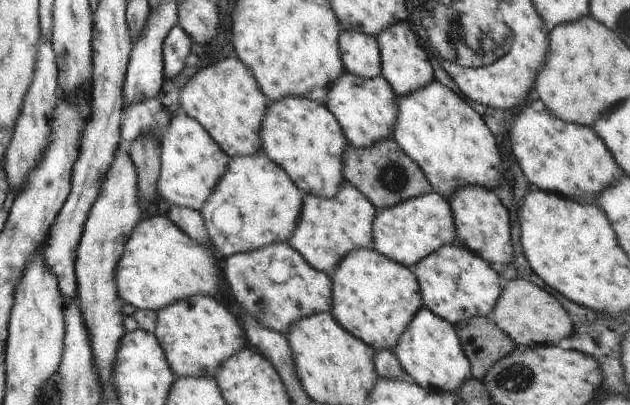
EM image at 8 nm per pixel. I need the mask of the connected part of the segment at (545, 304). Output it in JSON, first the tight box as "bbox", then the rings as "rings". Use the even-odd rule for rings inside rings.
{"bbox":[489,279,572,347],"rings":[[[525,279],[510,280],[502,289],[493,313],[489,317],[518,346],[532,347],[540,344],[556,346],[559,341],[572,335],[572,318],[551,291],[547,292]]]}

